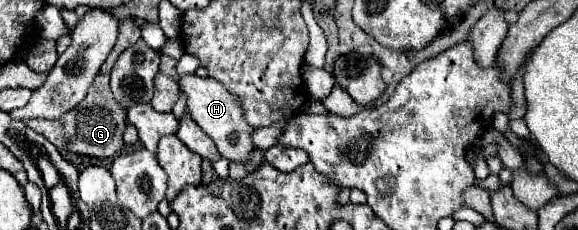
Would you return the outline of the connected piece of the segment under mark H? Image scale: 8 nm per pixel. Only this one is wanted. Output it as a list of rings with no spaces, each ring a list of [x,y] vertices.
[[[180,75],[178,87],[186,95],[186,109],[192,115],[192,119],[208,133],[208,137],[216,143],[222,157],[230,161],[246,161],[250,151],[254,149],[254,143],[250,139],[252,127],[246,123],[242,115],[242,107],[238,99],[218,81],[214,79],[202,79],[198,75]]]

